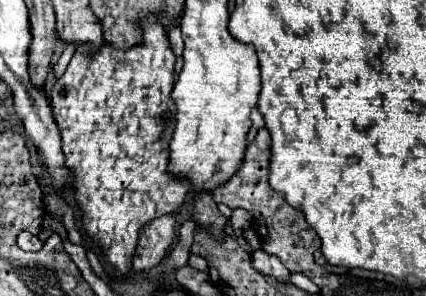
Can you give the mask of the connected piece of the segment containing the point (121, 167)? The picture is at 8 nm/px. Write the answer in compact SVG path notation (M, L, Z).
M148 18L144 22L144 44L142 46L134 46L130 50L114 50L112 46L104 44L102 48L98 48L98 52L88 52L88 46L82 46L78 48L78 52L74 52L64 76L52 86L52 92L50 92L50 106L52 106L52 116L54 116L54 122L58 124L60 128L60 136L62 136L62 152L66 156L66 162L64 166L68 166L68 170L72 172L72 190L74 190L74 196L76 196L76 202L82 210L82 226L86 230L86 234L100 246L102 254L106 256L106 262L114 266L114 276L116 278L126 278L128 272L130 272L130 262L132 262L132 256L134 256L134 250L138 246L138 238L140 238L140 230L144 224L148 224L150 220L154 218L160 218L162 214L174 214L178 212L178 208L182 206L190 186L186 182L180 182L180 180L174 180L168 176L168 156L170 156L170 148L168 148L168 142L172 138L172 132L174 132L174 124L176 124L176 104L174 100L170 98L170 92L172 92L172 84L174 84L174 64L176 64L176 56L172 54L172 48L170 48L170 42L168 42L168 36L162 28L162 24L156 20L156 18Z

